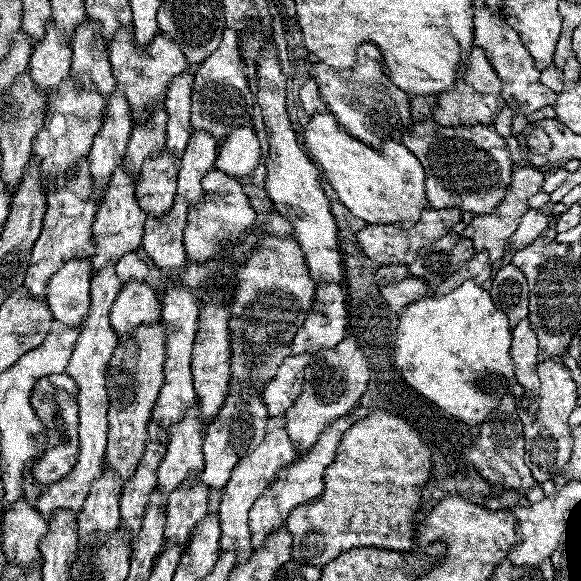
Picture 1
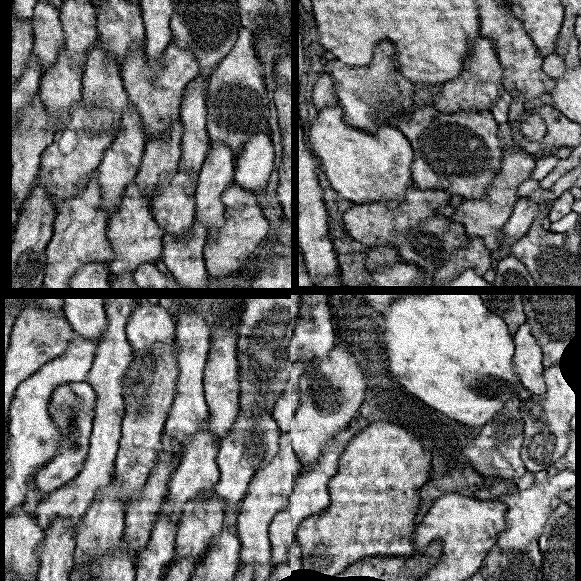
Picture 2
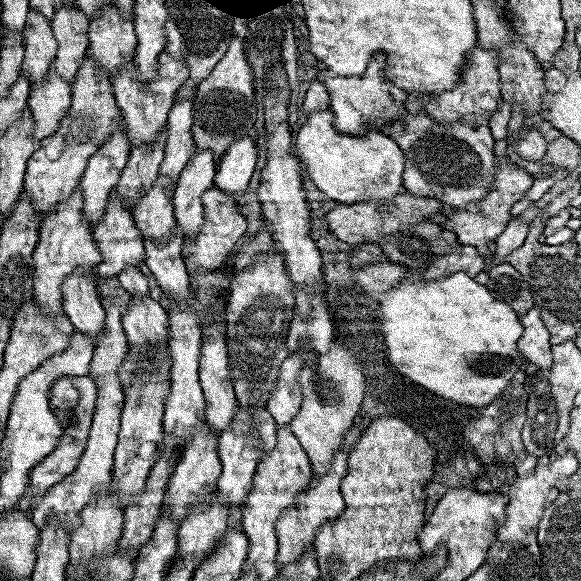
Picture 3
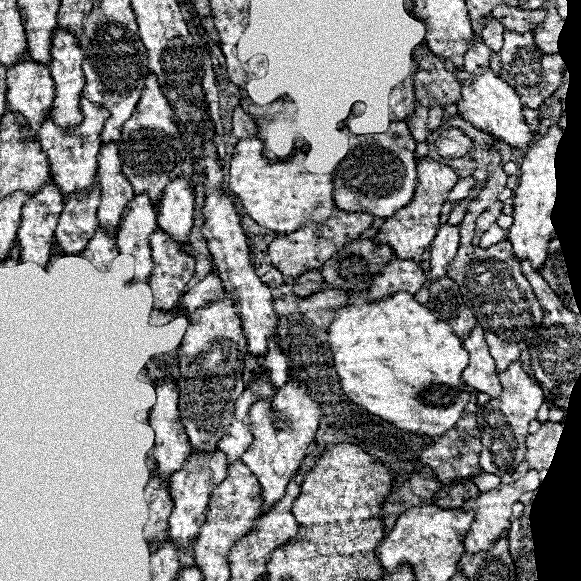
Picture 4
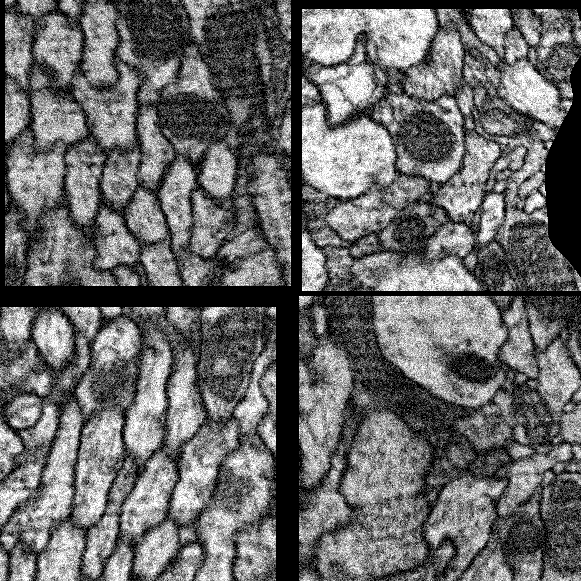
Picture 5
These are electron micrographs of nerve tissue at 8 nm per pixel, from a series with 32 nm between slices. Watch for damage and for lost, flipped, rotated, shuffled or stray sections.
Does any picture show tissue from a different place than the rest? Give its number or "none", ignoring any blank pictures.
none

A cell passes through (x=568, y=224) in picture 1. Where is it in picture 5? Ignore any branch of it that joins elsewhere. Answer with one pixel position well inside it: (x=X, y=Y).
(x=535, y=182)

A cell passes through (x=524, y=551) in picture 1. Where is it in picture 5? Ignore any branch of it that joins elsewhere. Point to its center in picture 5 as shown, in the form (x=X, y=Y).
(x=525, y=473)

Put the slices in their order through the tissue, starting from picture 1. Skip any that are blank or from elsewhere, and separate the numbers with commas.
1, 2, 3, 4, 5

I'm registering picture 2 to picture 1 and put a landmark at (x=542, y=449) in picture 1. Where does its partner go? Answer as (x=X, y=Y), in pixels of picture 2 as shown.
(x=540, y=445)

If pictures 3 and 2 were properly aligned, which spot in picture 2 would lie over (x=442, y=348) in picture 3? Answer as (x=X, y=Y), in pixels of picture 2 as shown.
(x=440, y=364)

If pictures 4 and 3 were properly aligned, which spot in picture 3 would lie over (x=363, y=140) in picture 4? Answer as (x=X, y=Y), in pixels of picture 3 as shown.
(x=440, y=126)

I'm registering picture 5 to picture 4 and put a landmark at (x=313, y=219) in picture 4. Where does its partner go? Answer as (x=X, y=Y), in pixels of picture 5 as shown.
(x=377, y=185)

